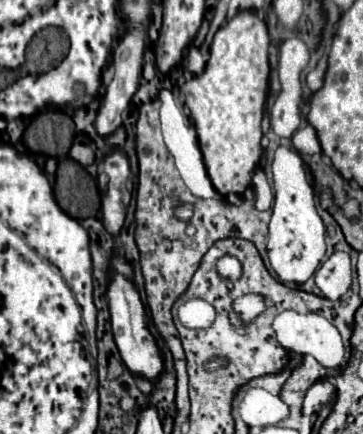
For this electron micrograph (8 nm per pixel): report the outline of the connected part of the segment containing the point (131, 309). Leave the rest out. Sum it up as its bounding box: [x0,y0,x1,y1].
[108,274,162,382]

